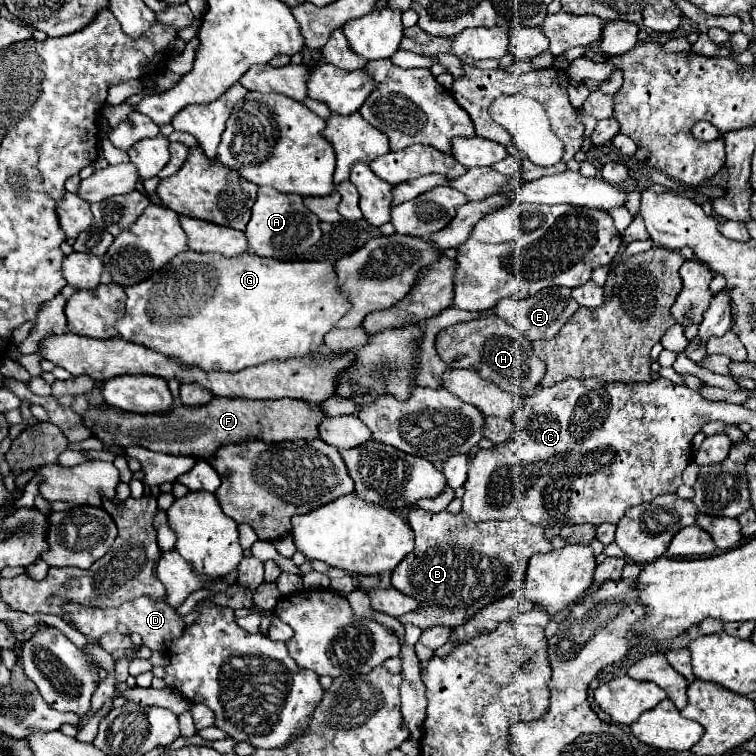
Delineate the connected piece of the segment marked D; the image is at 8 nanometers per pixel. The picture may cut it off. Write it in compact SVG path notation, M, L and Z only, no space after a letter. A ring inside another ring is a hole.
M148 595L138 597L138 599L132 599L132 601L126 601L120 607L108 607L108 609L84 607L84 605L78 605L78 603L72 603L72 601L66 603L62 609L68 615L72 627L76 631L80 631L82 635L90 637L90 641L86 643L84 649L86 647L91 648L95 645L100 646L98 641L106 633L122 633L122 635L138 633L148 649L152 649L152 651L154 649L168 651L170 645L172 645L172 641L178 639L184 633L184 629L186 629L184 617L178 615L178 611L166 599L152 599Z

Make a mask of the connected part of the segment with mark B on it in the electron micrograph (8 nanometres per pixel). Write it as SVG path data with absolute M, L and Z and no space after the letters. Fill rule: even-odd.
M412 509L408 513L408 523L414 531L414 551L402 559L402 563L392 573L392 585L418 601L418 609L400 619L402 625L416 625L420 629L428 627L458 627L468 623L482 607L518 591L524 583L528 559L534 553L548 553L552 549L550 541L544 537L544 529L526 523L524 519L512 521L484 521L466 523L462 513L452 515L448 511L428 513L424 509Z

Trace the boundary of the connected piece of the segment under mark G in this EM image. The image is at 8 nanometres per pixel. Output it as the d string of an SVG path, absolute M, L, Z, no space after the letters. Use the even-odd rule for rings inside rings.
M184 251L182 255L176 255L162 271L154 273L150 279L126 287L126 315L120 317L116 321L116 331L122 339L132 341L132 343L140 343L156 353L162 353L166 357L176 359L182 367L200 367L202 371L242 371L246 367L252 365L262 365L268 361L276 361L276 359L292 359L292 357L304 357L308 351L314 351L318 347L324 345L322 337L332 329L332 325L348 311L348 303L346 299L342 299L342 295L338 295L336 291L336 275L332 269L332 263L322 263L322 261L276 261L270 257L258 257L252 255L250 251L246 255L234 257L234 259L226 259L222 255L202 255L202 253L194 253L194 251Z

